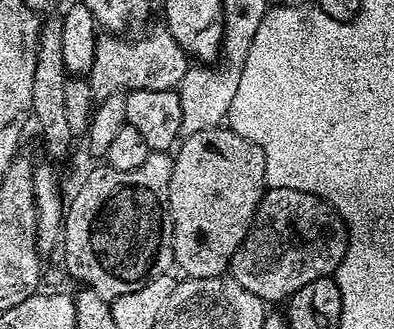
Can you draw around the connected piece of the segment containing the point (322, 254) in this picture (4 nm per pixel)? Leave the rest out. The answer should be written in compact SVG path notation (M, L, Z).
M268 188L260 200L251 226L248 227L246 238L240 243L238 250L234 250L230 275L238 282L238 286L242 286L242 290L250 290L250 294L254 294L259 300L284 302L302 286L323 276L332 276L346 254L347 245L348 230L332 205L319 196L302 190Z

